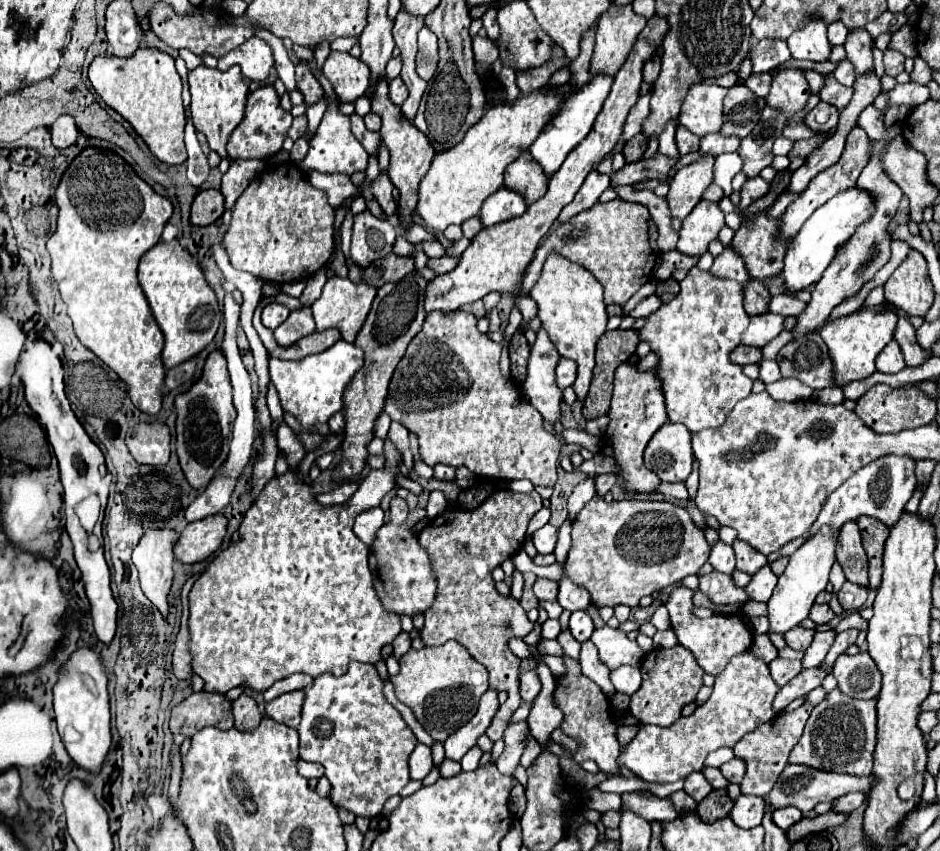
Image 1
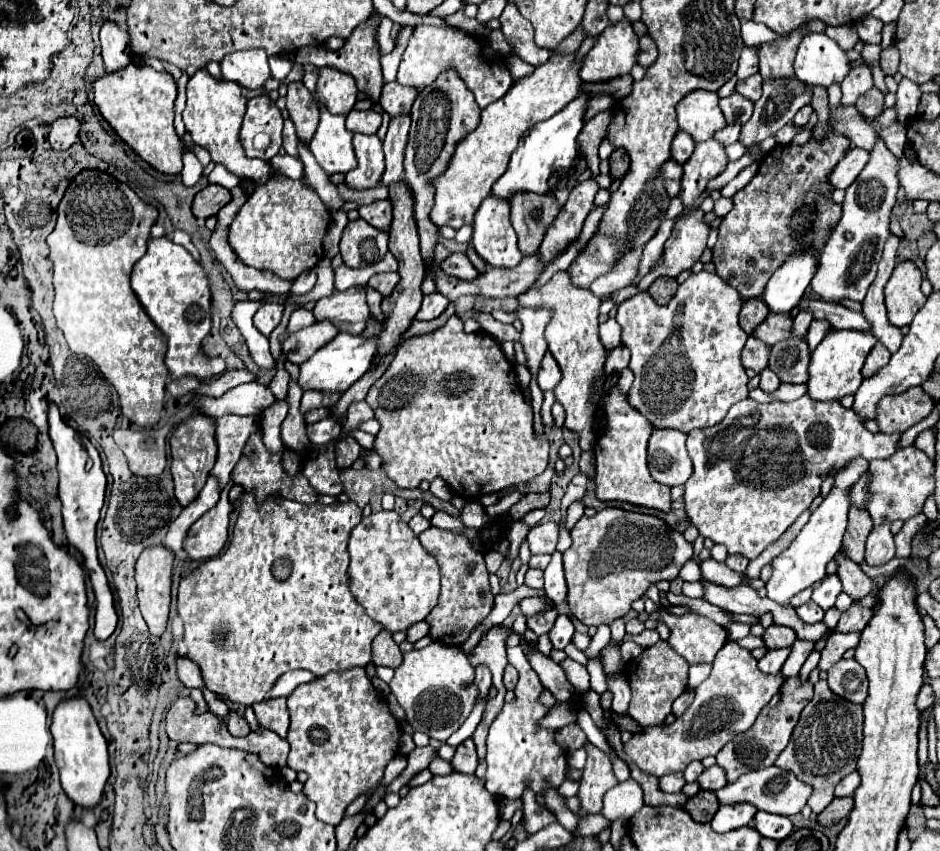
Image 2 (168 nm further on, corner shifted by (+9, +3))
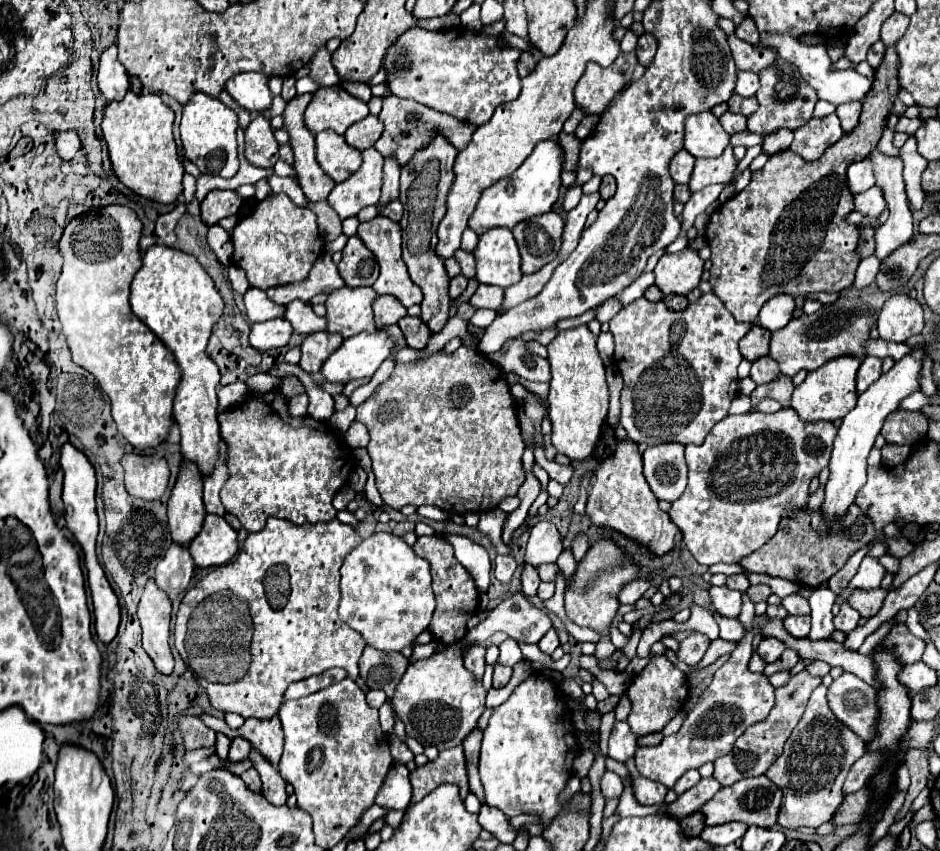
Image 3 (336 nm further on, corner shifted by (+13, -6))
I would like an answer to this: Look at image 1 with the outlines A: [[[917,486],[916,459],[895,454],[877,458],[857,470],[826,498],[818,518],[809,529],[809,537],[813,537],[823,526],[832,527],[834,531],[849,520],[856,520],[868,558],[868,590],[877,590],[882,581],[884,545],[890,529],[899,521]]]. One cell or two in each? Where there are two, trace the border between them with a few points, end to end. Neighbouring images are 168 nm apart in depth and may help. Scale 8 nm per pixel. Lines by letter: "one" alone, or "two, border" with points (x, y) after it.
A: two, border (855, 519), (862, 514), (872, 515), (890, 528)

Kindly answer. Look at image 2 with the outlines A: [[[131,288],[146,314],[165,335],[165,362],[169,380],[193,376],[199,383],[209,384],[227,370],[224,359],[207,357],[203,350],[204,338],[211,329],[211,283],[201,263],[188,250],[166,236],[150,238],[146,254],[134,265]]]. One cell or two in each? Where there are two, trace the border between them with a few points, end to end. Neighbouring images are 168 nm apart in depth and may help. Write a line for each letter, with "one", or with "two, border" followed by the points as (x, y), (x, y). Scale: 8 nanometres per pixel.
A: one

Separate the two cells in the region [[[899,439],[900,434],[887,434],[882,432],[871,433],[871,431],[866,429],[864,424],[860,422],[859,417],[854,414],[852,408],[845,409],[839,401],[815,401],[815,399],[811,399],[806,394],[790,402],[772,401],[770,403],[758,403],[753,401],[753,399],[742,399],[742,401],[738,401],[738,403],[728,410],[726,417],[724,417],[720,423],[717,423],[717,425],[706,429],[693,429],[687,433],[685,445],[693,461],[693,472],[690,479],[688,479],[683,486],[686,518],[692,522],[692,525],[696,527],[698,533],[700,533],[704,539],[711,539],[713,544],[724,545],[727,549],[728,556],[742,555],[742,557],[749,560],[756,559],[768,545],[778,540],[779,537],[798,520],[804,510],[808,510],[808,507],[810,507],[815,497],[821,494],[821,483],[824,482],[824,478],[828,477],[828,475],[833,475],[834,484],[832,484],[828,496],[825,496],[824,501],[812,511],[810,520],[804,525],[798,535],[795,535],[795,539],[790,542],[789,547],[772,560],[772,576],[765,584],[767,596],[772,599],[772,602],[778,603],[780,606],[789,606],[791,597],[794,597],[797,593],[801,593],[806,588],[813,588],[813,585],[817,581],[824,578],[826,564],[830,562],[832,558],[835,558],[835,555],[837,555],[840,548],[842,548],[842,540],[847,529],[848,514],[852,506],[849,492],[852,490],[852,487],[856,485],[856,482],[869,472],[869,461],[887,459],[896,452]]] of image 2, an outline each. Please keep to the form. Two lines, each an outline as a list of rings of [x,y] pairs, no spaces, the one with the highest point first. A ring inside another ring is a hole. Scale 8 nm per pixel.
[[[806,394],[790,402],[772,401],[770,403],[758,403],[753,401],[753,399],[742,399],[742,401],[738,401],[728,410],[726,417],[717,425],[706,429],[693,429],[687,433],[685,445],[693,461],[693,472],[690,479],[683,486],[686,518],[692,522],[692,525],[696,527],[698,533],[704,539],[711,539],[713,544],[724,545],[728,556],[742,555],[742,557],[749,560],[756,559],[768,545],[778,540],[798,520],[804,510],[808,510],[815,497],[821,494],[821,483],[824,482],[824,478],[828,477],[828,475],[835,476],[840,471],[840,468],[847,466],[847,463],[851,462],[852,459],[864,458],[868,462],[875,459],[887,459],[896,452],[899,439],[900,434],[871,433],[860,422],[859,417],[854,414],[852,408],[845,409],[839,401],[815,401],[815,399],[811,399]]]
[[[856,458],[847,463],[847,466],[840,468],[840,471],[833,476],[834,484],[832,484],[828,496],[825,496],[824,501],[812,511],[810,520],[798,535],[795,535],[795,539],[790,542],[789,547],[772,560],[772,576],[765,584],[767,596],[772,599],[772,602],[778,603],[780,606],[789,606],[791,597],[806,588],[813,588],[817,581],[824,578],[826,564],[835,558],[842,548],[848,514],[852,506],[849,492],[867,472],[869,472],[868,460]]]

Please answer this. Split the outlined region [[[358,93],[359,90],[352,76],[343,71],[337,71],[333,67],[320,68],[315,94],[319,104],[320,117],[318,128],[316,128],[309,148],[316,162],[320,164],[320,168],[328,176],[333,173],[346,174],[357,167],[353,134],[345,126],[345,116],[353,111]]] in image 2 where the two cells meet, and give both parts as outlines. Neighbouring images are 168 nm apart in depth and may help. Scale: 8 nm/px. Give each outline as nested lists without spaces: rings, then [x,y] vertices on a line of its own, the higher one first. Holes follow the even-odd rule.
[[[333,67],[320,68],[315,94],[319,106],[324,106],[333,115],[346,116],[353,111],[358,93],[352,76]]]
[[[319,106],[318,128],[309,144],[320,168],[328,174],[348,173],[357,167],[353,134],[345,126],[345,115],[333,115]]]

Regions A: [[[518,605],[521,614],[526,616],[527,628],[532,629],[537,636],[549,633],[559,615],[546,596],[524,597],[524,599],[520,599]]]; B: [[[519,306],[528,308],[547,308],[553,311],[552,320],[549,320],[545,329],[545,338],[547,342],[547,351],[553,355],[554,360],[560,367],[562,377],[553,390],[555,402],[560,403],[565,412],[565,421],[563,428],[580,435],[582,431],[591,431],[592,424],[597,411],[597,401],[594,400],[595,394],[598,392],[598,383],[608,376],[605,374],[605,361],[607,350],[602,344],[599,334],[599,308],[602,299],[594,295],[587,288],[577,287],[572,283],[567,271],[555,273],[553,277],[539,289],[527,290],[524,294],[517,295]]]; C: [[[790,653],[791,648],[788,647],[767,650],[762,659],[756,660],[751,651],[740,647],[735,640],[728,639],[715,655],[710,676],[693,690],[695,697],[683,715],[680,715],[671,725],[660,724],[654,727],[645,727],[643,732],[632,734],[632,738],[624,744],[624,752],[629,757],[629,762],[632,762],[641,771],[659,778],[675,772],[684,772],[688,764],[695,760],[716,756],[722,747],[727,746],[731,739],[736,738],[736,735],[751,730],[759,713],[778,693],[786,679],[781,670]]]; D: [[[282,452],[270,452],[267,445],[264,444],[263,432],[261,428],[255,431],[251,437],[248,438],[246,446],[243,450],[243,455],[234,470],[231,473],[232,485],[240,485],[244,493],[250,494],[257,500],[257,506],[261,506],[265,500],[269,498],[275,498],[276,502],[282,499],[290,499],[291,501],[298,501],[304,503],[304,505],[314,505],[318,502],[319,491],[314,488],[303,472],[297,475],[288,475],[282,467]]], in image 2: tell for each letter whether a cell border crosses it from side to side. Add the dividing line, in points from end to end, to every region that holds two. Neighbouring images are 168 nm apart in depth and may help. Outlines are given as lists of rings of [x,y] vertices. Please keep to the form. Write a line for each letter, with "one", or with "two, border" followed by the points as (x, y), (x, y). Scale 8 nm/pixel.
A: two, border (553, 607), (539, 611), (526, 616)
B: one
C: two, border (758, 660), (757, 666), (765, 673), (780, 673)
D: one

